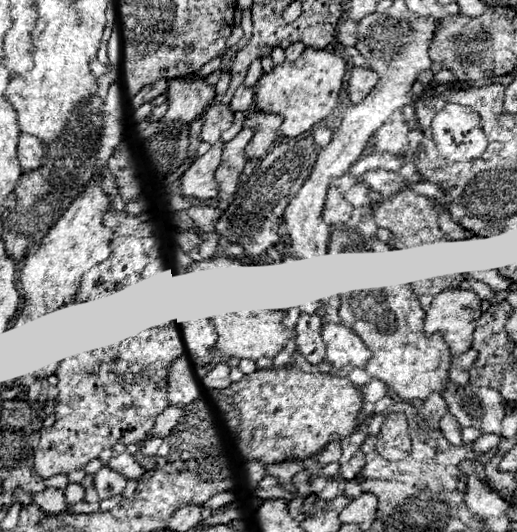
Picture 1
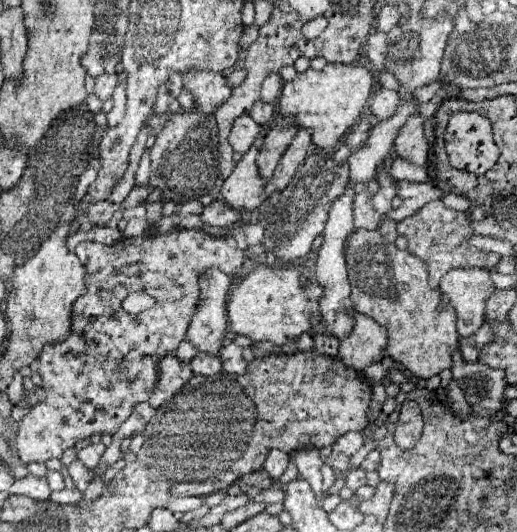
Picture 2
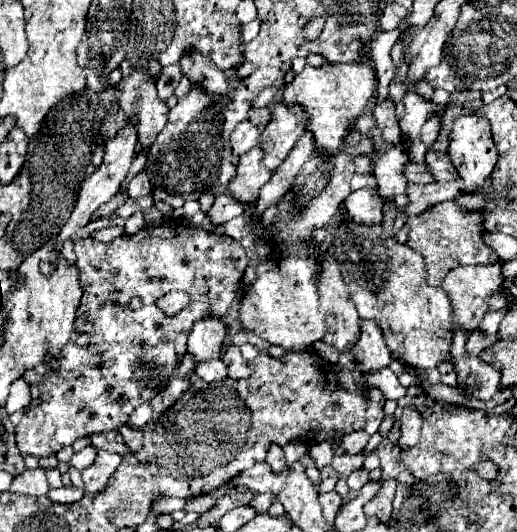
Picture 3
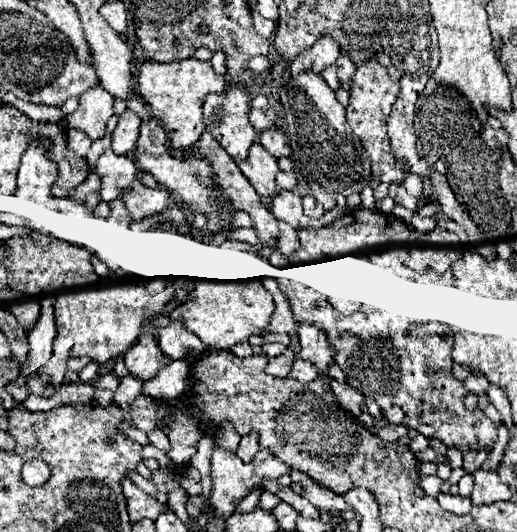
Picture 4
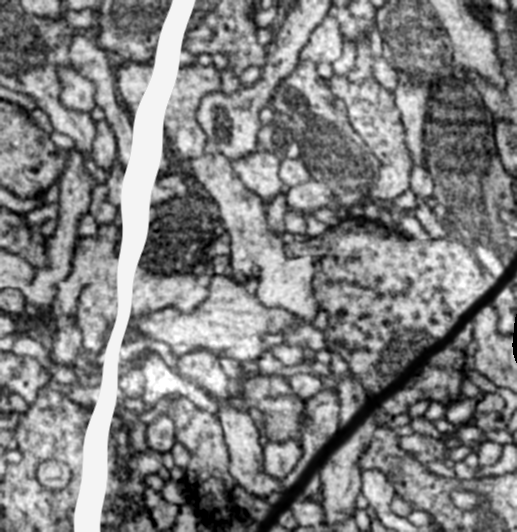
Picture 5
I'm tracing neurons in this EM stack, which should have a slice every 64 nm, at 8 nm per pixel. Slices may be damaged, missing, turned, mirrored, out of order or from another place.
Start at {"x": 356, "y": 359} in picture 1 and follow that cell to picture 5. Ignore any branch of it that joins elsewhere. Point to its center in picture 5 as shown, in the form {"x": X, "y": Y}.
{"x": 160, "y": 379}

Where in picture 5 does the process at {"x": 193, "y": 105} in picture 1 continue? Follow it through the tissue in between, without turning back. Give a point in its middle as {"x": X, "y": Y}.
{"x": 325, "y": 44}

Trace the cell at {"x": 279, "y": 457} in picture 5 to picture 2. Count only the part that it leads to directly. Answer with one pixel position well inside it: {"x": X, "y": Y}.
{"x": 274, "y": 465}

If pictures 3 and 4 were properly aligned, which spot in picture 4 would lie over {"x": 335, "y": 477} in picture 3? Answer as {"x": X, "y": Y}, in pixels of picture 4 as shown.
{"x": 187, "y": 477}

